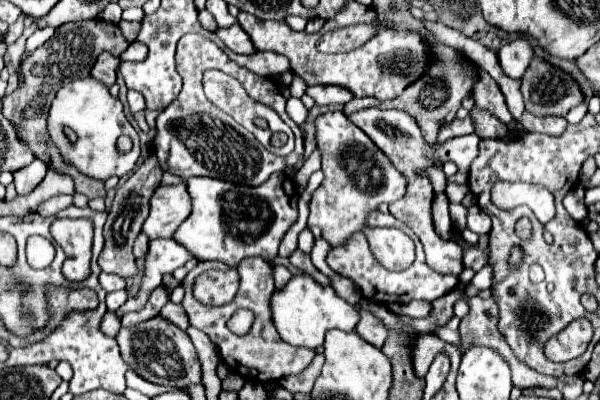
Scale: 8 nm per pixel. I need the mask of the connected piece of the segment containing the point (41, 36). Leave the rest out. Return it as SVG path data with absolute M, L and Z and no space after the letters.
M46 27L43 29L38 29L32 36L30 36L26 42L25 51L21 57L19 66L17 68L17 75L19 80L19 86L23 84L23 74L21 72L21 67L24 59L31 53L33 50L41 46L45 41L48 41L55 34L56 29L53 27Z

